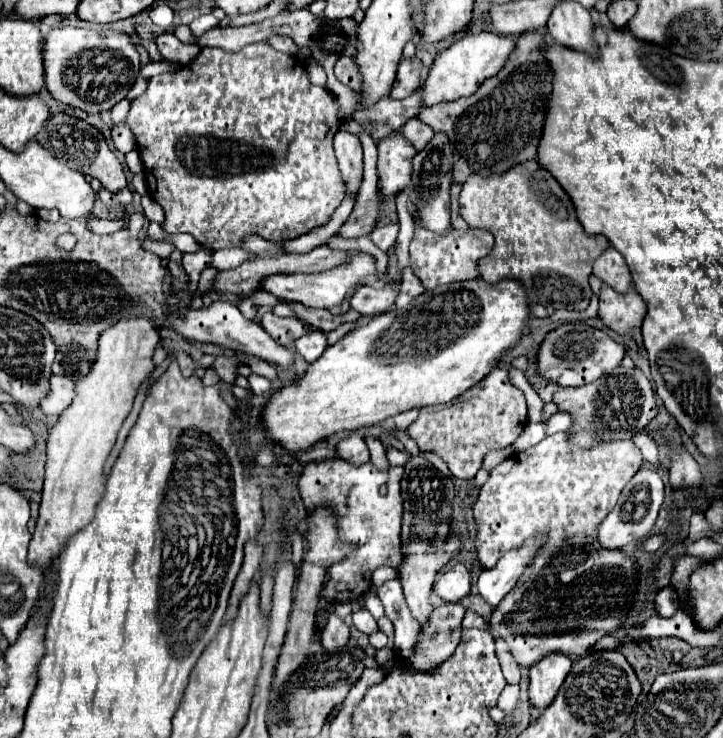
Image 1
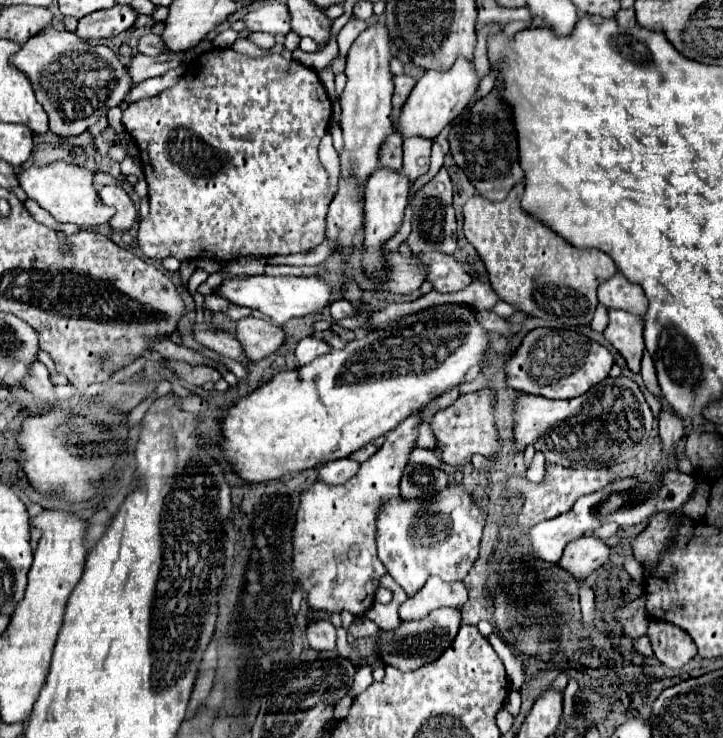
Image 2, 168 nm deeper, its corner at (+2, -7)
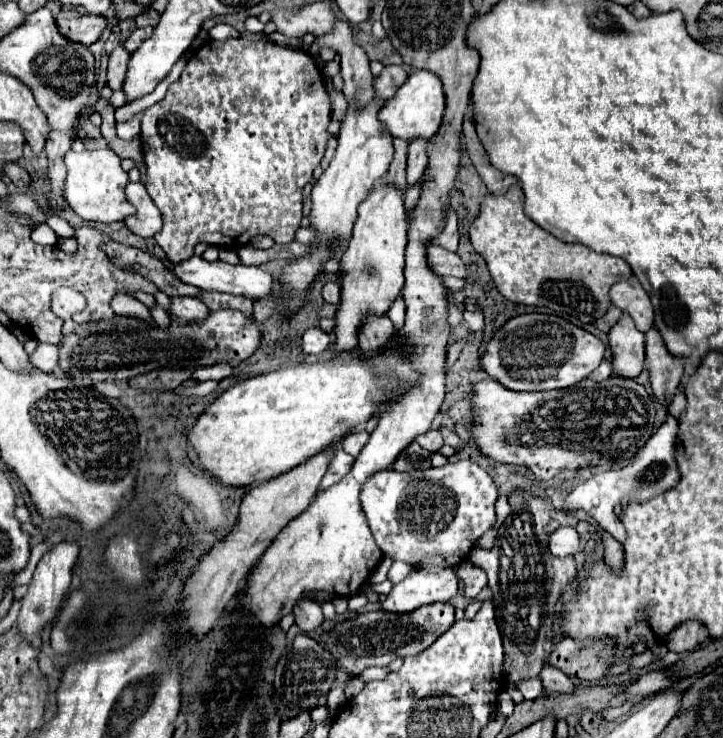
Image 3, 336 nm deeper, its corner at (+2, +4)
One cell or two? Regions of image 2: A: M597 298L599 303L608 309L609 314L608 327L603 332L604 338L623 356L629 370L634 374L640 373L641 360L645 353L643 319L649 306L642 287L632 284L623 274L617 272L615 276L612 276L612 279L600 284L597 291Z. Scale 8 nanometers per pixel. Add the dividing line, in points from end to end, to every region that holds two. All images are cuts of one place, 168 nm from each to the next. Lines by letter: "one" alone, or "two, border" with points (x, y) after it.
A: two, border (608, 309), (623, 309), (642, 319)

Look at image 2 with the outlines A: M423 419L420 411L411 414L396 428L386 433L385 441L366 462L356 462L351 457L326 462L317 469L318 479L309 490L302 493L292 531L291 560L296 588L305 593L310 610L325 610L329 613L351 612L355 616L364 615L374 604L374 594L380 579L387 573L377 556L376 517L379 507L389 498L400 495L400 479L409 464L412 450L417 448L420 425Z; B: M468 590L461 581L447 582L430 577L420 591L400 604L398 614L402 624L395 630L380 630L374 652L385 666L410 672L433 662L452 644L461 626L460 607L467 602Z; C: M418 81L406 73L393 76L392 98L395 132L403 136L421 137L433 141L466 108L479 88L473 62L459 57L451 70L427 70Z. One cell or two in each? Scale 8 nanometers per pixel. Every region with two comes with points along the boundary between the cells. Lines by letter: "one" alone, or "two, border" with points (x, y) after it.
A: two, border (360, 463), (355, 474), (343, 483), (328, 484), (318, 479)
B: two, border (458, 608), (443, 606), (433, 609), (423, 617), (402, 621)
C: two, border (417, 81), (405, 100), (394, 118)

